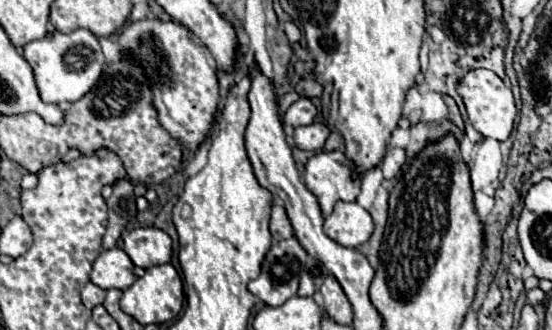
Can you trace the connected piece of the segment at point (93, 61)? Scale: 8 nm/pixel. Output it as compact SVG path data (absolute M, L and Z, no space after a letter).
M75 29L69 35L51 31L43 39L27 43L23 47L23 57L33 69L39 95L45 103L63 103L81 99L95 85L105 63L101 45L89 29Z

